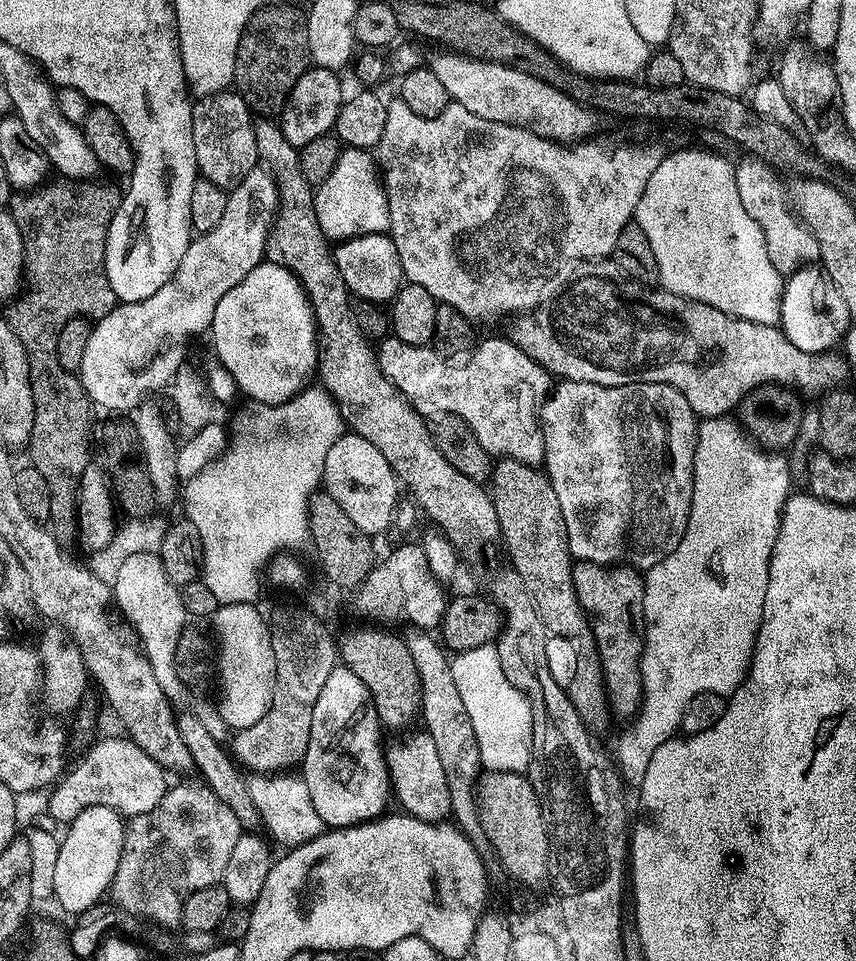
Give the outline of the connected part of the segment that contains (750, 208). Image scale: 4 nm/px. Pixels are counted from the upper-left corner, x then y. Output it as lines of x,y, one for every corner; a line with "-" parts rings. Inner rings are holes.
744,159
748,160
735,165
738,198
742,198
742,207
745,208
746,214
750,214
750,218
758,222
758,230
762,230
762,238
766,238
766,254
770,254
774,270
778,270
781,276
787,278
800,268
815,265
820,259
818,242
810,234
810,230
796,219
777,173
760,160

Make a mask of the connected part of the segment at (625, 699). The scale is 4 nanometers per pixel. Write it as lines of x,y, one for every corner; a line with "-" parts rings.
577,560
572,566
574,590
584,613
592,621
592,633
604,671
611,711
629,716
637,711
642,699
640,690
640,654
644,649
644,576
631,566
595,564

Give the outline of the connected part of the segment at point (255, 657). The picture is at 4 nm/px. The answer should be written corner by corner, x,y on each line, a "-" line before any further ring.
221,604
214,623
220,635
220,704
218,711
229,729
254,726
270,710
276,689
276,663
272,630
256,604

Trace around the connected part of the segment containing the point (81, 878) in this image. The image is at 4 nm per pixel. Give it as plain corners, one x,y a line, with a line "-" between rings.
110,806
84,808
82,814
78,814
78,818
74,818
71,824
67,825
65,832
68,833
60,840
58,863
54,866
54,890
52,891
54,900
57,900
66,911
79,914
105,899
106,893
112,887
114,874
118,870
118,862
124,845
125,827
125,817

